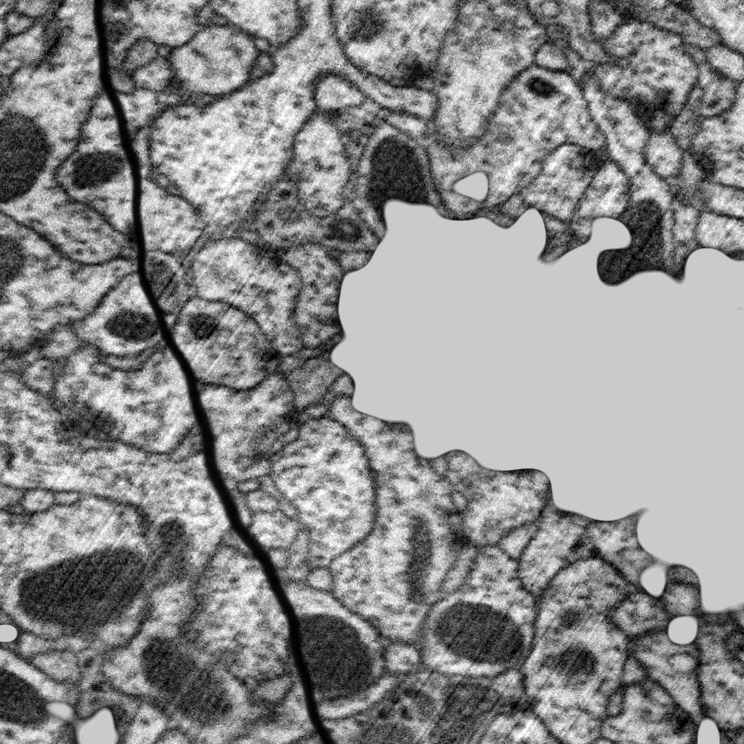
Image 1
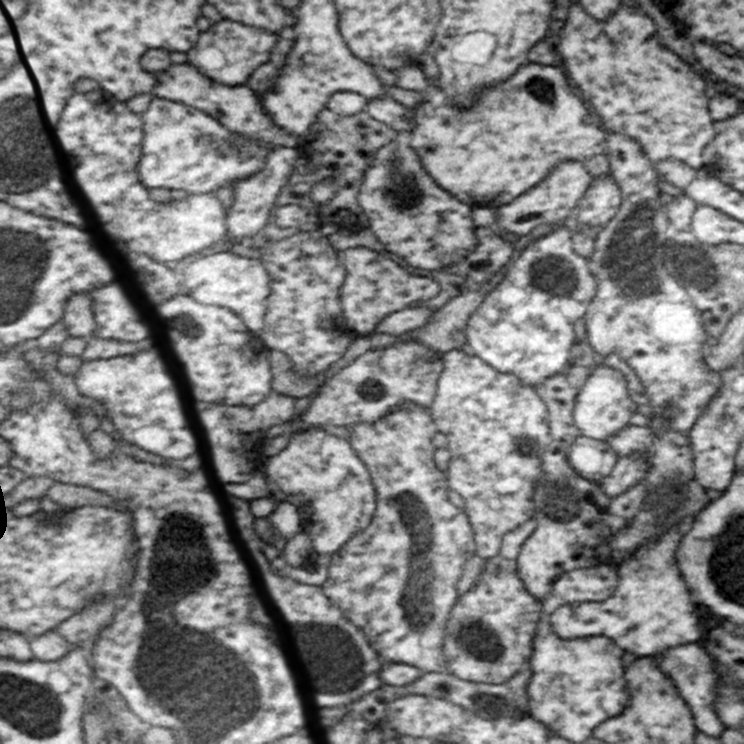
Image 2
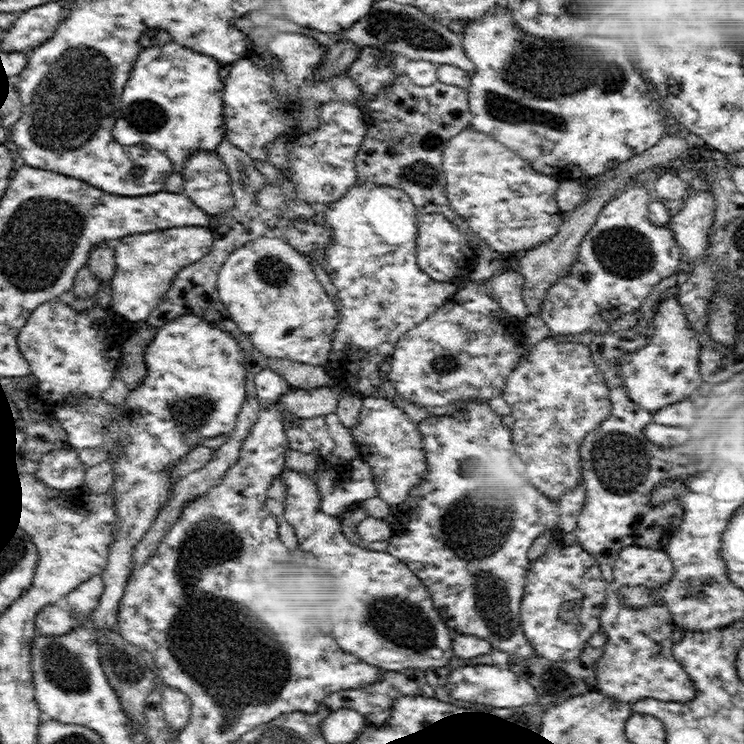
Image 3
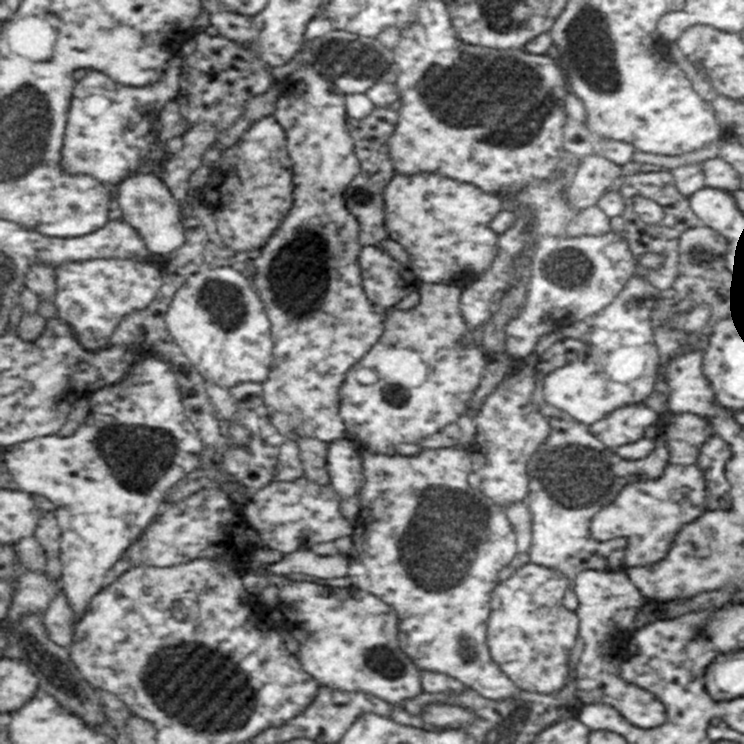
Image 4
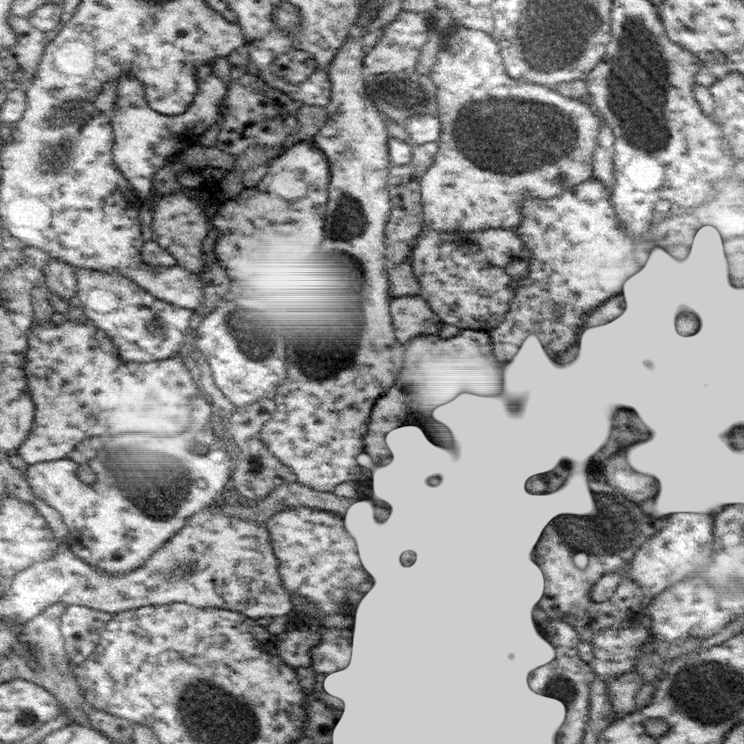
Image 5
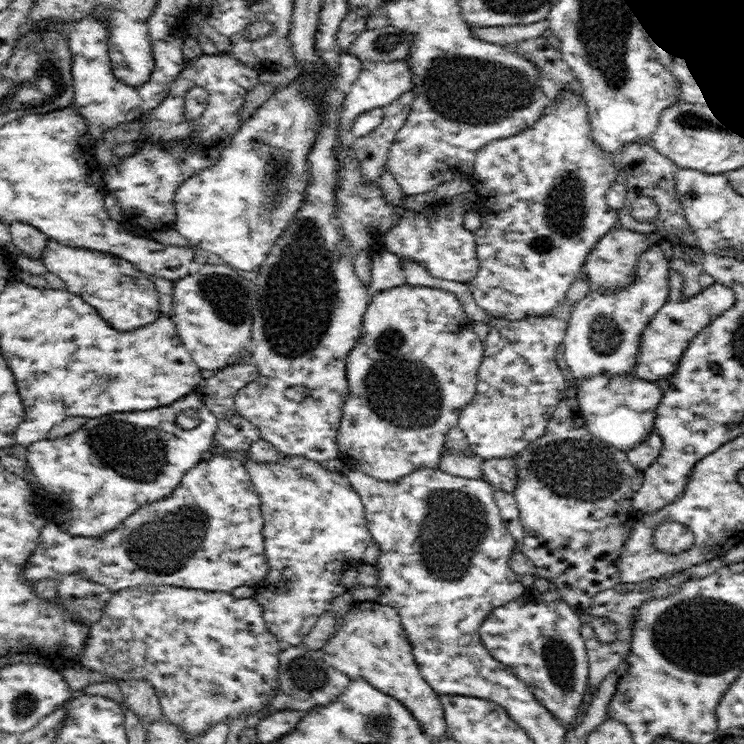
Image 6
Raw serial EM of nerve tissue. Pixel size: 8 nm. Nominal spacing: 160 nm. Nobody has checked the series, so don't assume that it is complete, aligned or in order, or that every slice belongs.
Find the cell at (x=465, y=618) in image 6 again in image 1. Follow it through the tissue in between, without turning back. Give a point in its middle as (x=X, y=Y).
(x=393, y=578)

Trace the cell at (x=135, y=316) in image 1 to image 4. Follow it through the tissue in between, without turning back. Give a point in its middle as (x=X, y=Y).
(x=93, y=296)

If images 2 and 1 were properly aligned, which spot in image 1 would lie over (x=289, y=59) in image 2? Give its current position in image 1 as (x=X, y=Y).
(x=287, y=58)

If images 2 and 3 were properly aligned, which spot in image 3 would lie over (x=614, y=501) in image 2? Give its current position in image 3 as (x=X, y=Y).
(x=669, y=480)

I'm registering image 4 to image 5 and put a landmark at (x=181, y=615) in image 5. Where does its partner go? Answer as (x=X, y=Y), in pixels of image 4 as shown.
(x=170, y=587)

